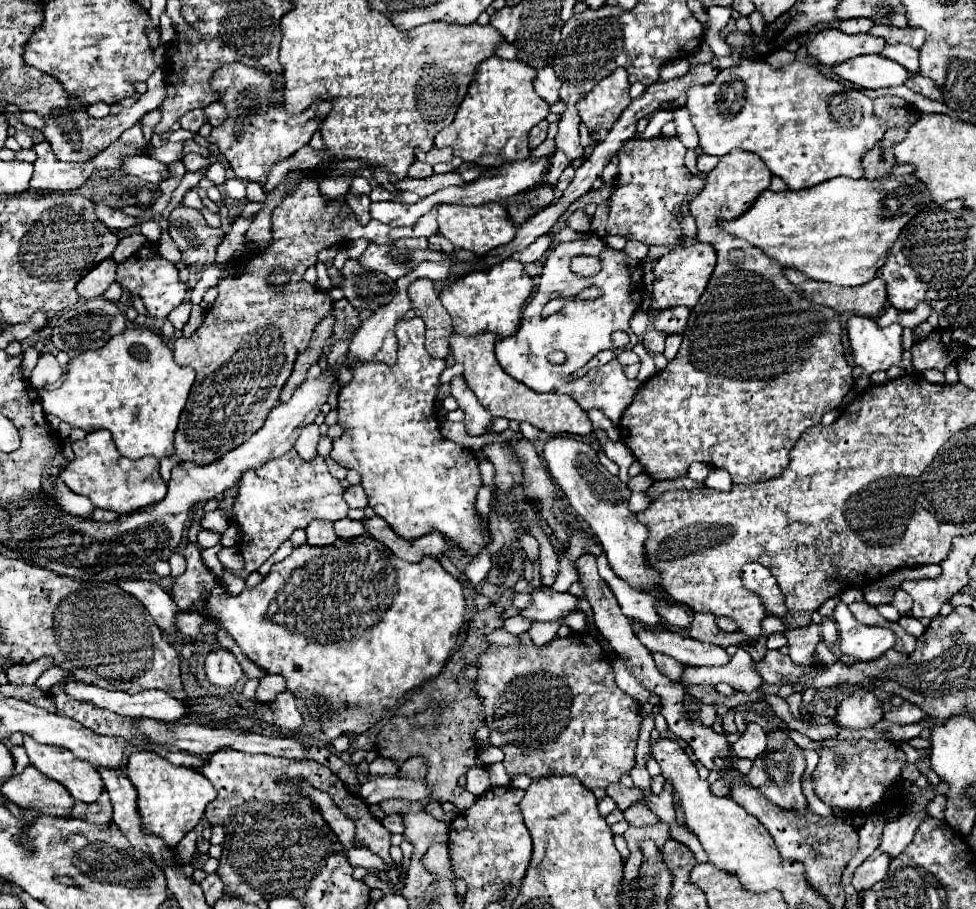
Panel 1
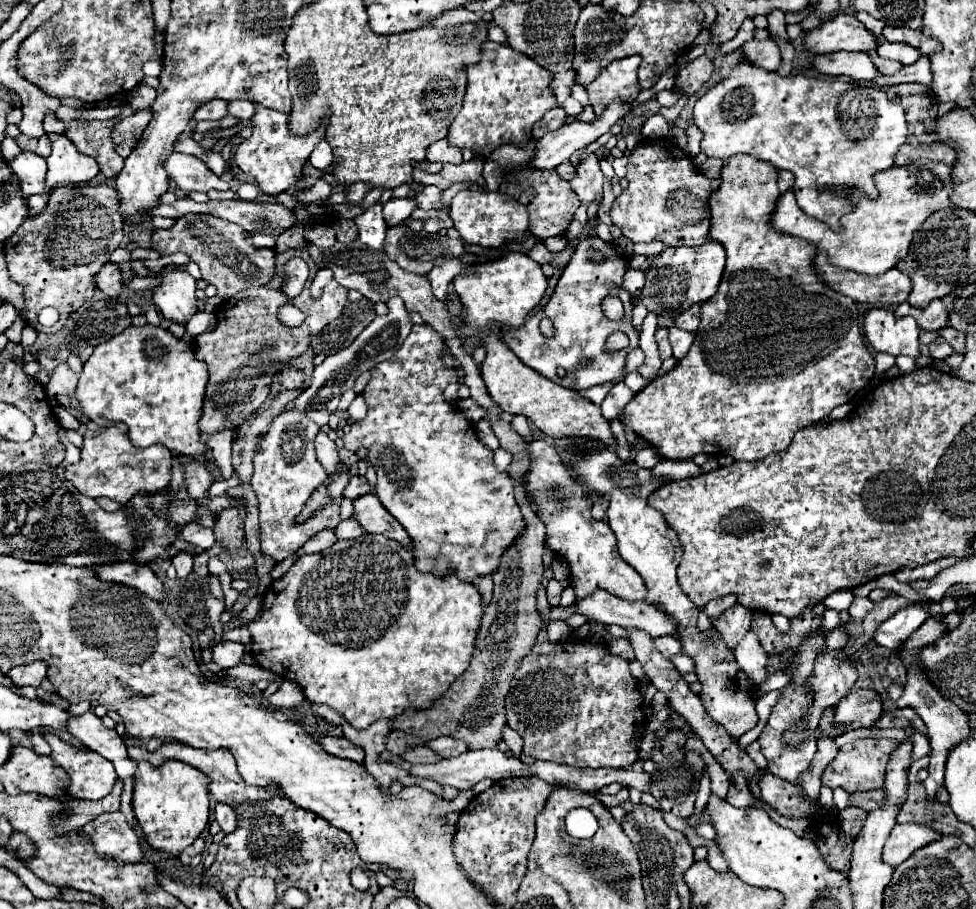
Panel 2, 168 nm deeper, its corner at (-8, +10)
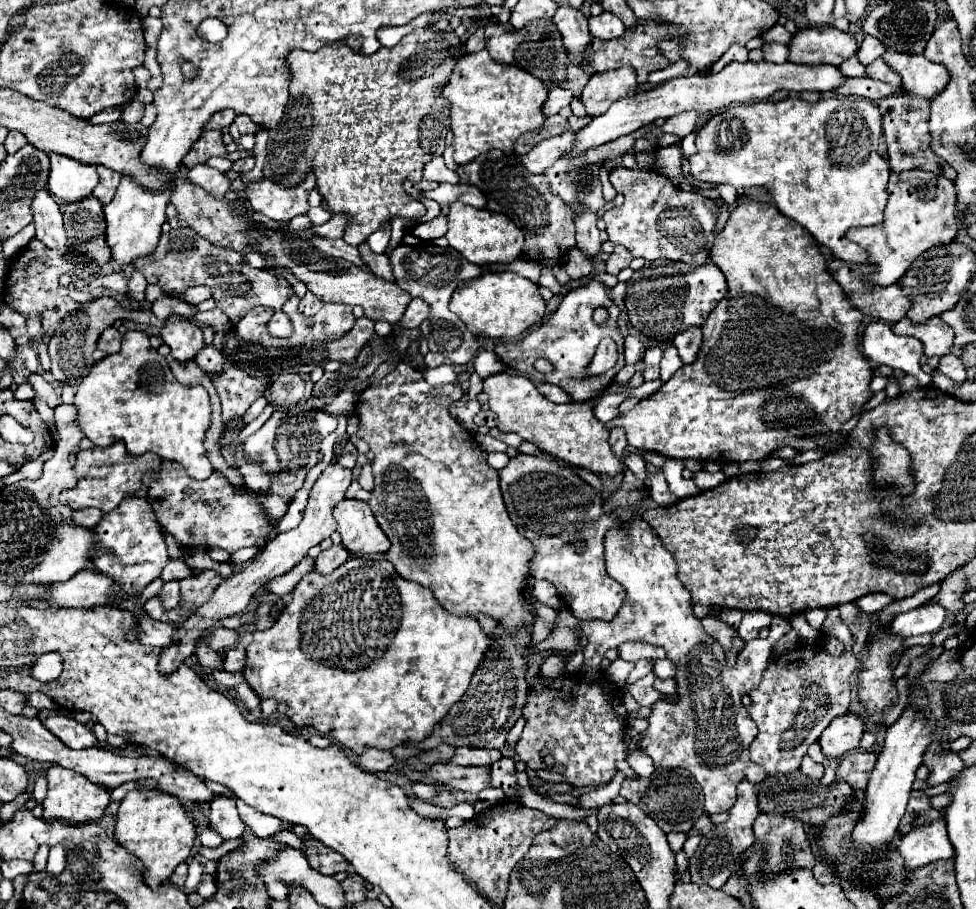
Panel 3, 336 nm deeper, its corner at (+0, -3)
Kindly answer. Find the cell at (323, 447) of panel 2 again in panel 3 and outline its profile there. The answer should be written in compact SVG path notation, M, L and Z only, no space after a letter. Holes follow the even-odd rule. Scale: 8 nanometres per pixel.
M331 463L325 467L325 471L321 473L321 477L317 479L317 483L313 485L311 493L309 493L309 505L305 509L303 521L287 531L287 533L279 533L277 537L273 537L261 551L261 555L257 555L247 567L243 567L235 577L225 579L213 593L213 597L201 605L185 623L181 623L175 629L175 643L169 643L169 647L163 647L161 657L159 657L159 671L161 675L171 675L171 671L177 671L185 659L189 659L195 651L195 645L199 641L199 635L203 635L207 629L211 629L219 619L237 615L241 611L245 611L245 607L249 605L251 597L257 593L259 587L263 587L267 581L271 581L273 577L279 577L283 573L287 573L289 569L293 569L313 545L319 545L323 539L331 537L331 533L337 529L335 527L335 519L333 519L333 507L335 503L339 503L345 497L347 487L353 481L353 473L347 467L341 467L339 463Z

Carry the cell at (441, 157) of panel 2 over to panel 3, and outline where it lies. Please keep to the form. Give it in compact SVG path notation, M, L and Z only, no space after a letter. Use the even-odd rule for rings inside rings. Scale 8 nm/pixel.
M437 157L425 165L423 179L427 181L437 181L437 183L459 183L459 175L451 169L445 167L443 157Z

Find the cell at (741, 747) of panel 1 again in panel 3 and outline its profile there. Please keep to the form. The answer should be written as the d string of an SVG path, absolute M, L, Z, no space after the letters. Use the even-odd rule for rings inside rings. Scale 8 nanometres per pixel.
M741 781L737 787L737 803L729 809L729 819L717 825L711 835L701 837L697 851L689 859L689 873L693 883L709 885L713 889L721 889L727 883L727 879L735 871L737 857L753 845L753 821L757 815L759 815L759 809L757 809L755 785L749 781Z

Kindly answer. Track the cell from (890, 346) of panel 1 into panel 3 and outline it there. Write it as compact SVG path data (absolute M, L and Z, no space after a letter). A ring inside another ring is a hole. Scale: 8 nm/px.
M875 321L869 323L865 329L865 341L863 341L865 355L879 363L889 365L891 369L901 369L907 375L913 375L919 379L919 383L925 387L931 383L931 375L921 371L919 359L923 355L923 343L915 337L899 337L891 331L891 325Z

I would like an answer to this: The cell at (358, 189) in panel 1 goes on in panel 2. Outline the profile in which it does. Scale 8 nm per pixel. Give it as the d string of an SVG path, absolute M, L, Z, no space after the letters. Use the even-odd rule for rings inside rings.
M355 182L355 184L351 184L351 186L347 188L349 204L359 204L369 190L371 190L371 184L367 184L367 182Z

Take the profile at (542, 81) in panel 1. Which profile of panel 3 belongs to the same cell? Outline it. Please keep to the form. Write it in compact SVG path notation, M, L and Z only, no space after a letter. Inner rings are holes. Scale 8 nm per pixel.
M553 87L549 91L549 97L547 97L547 103L543 105L543 113L549 117L549 115L555 115L559 113L559 109L567 107L573 99L573 93L569 89L561 89L561 87Z

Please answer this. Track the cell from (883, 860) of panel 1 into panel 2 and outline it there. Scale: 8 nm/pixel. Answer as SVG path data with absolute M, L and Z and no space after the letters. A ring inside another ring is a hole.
M897 824L883 848L883 862L897 868L901 862L905 862L915 850L923 848L925 844L937 840L941 834L931 830L929 826L919 824Z

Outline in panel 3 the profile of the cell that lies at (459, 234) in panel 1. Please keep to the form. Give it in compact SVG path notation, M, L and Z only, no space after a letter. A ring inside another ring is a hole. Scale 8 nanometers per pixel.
M451 203L451 211L447 215L449 231L447 241L453 249L457 249L469 263L475 265L491 265L491 263L511 263L521 255L523 249L523 231L501 213L493 213L489 209L475 209L465 203Z

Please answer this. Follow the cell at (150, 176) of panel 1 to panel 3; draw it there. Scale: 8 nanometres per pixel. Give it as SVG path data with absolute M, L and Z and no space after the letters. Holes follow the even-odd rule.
M197 165L197 167L189 169L189 181L203 187L215 199L223 199L231 187L231 179L227 179L225 173L213 169L209 165Z

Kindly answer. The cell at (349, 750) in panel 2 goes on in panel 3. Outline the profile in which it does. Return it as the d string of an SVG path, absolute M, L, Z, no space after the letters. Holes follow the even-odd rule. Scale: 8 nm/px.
M371 749L371 751L365 751L365 753L359 757L359 767L365 769L365 771L373 771L373 773L387 771L387 769L393 767L395 763L397 763L397 759L393 757L391 751Z

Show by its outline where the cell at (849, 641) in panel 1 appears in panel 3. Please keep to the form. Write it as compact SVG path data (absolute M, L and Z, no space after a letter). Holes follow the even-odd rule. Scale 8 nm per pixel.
M925 603L909 613L901 613L891 621L889 631L895 635L901 635L903 639L907 637L917 637L923 633L937 633L947 617L947 611L937 605L937 603Z

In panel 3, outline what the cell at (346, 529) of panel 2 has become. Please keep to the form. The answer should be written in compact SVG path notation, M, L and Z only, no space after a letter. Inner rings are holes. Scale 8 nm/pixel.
M333 545L333 547L329 547L327 551L321 551L321 553L319 553L319 557L315 559L313 571L321 573L321 575L327 575L327 573L331 573L335 567L339 567L341 563L345 563L347 557L349 557L349 553L345 551L343 545Z

